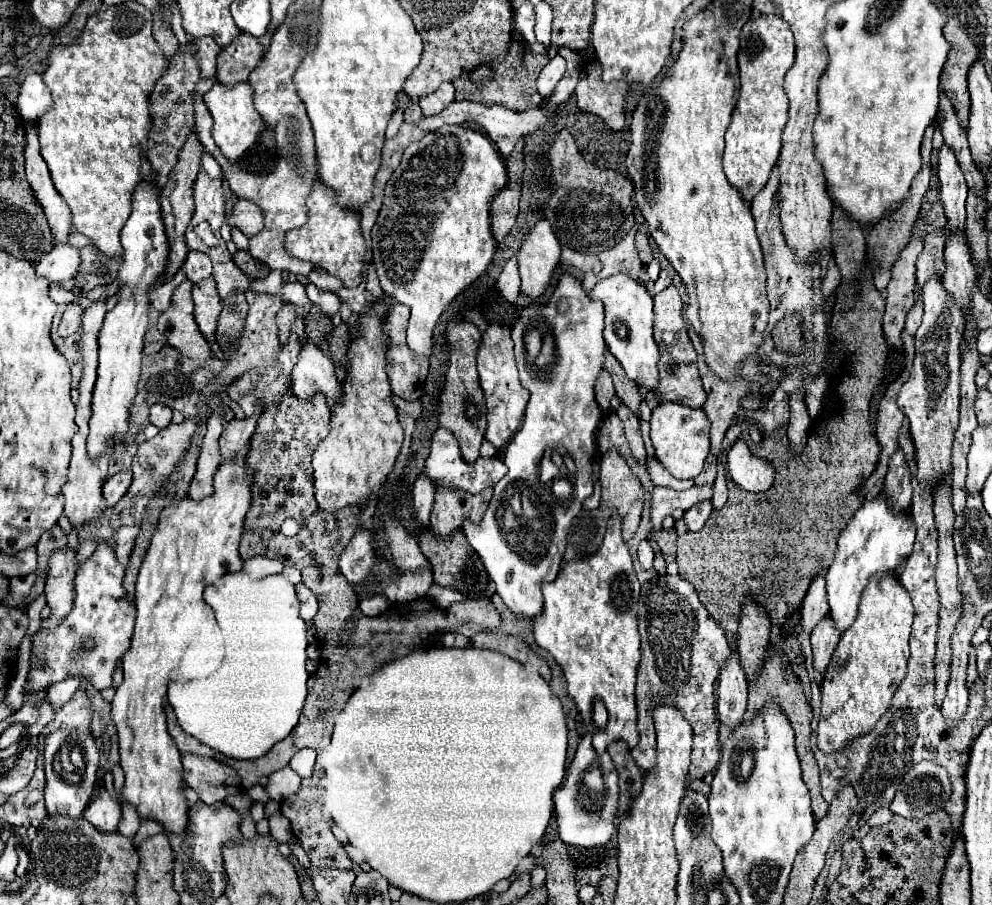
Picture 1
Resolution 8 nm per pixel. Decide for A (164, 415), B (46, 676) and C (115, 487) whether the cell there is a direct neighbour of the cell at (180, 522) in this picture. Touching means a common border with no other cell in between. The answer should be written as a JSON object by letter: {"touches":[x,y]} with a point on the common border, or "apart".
{"A":"apart","B":{"touches":[132,632]},"C":"apart"}

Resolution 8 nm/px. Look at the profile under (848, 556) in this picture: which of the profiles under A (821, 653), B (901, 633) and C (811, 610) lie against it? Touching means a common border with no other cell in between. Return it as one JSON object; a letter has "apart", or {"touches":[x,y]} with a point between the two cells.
{"A":{"touches":[833,624]},"B":{"touches":[860,600]},"C":{"touches":[826,592]}}

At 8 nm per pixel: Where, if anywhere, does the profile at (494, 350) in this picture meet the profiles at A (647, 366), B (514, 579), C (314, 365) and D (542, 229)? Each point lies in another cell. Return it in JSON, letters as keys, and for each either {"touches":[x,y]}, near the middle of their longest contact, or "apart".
{"A":"apart","B":{"touches":[522,387]},"C":"apart","D":"apart"}

